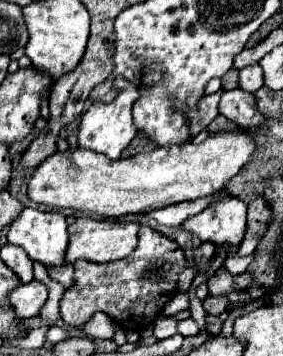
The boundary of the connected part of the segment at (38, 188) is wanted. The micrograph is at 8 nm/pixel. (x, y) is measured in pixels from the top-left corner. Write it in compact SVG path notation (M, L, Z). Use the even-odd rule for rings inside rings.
M221 131L209 135L199 145L187 141L179 147L137 153L117 161L109 161L107 157L85 149L57 151L33 171L27 193L31 201L55 209L69 207L79 213L117 219L215 195L243 169L251 159L251 153L255 153L255 141L251 141L245 131Z

